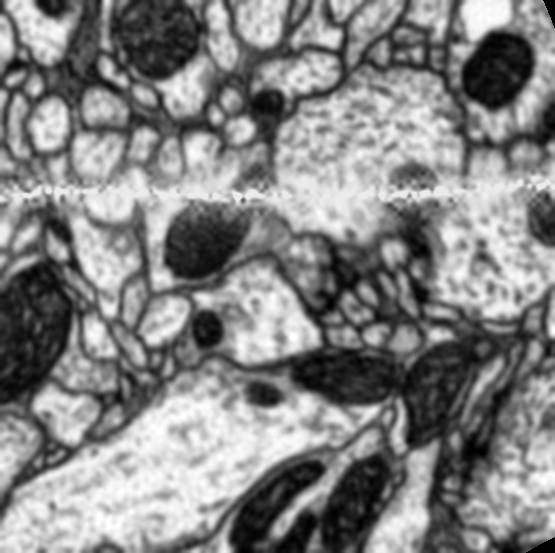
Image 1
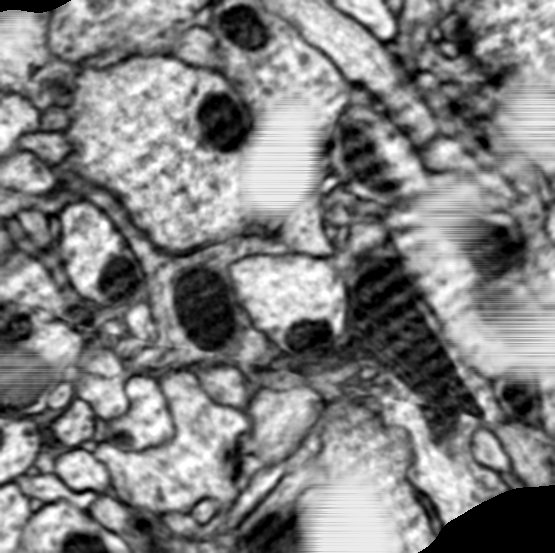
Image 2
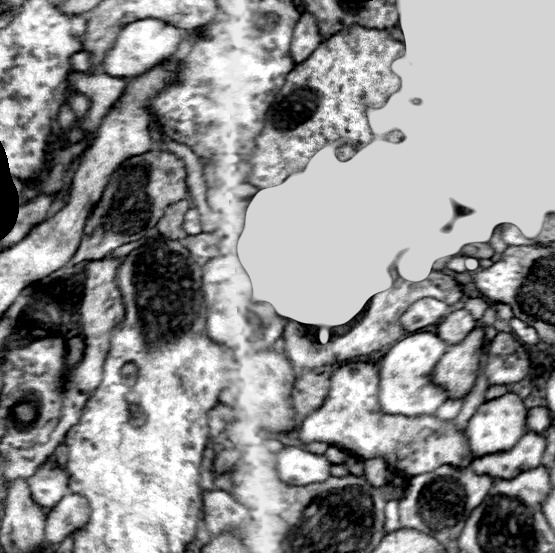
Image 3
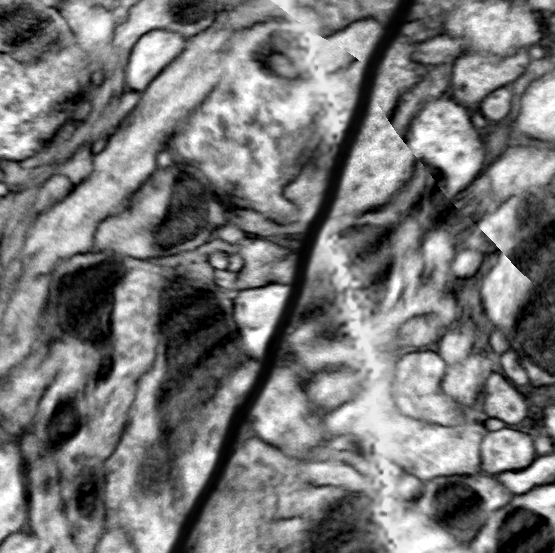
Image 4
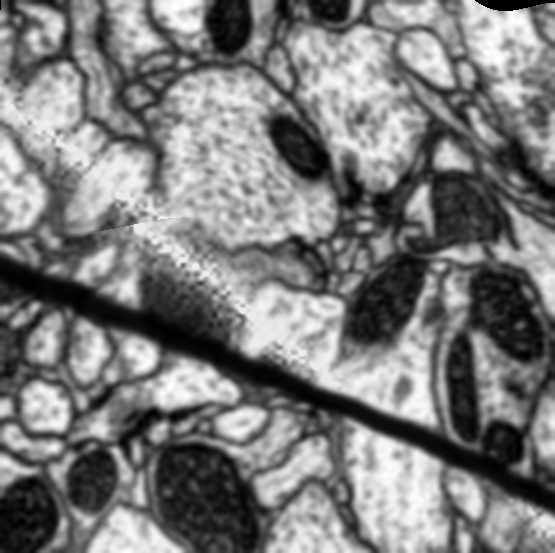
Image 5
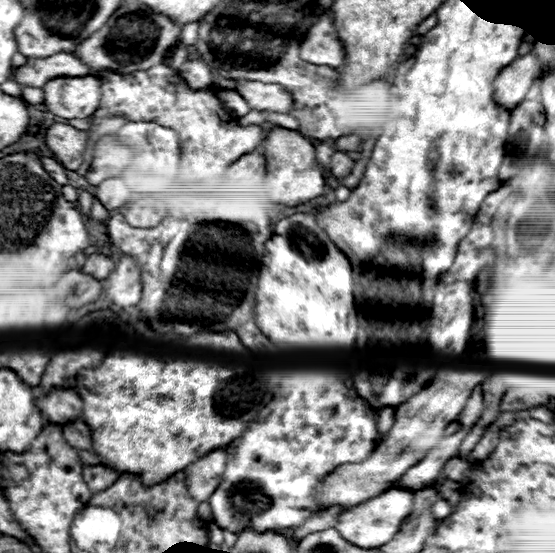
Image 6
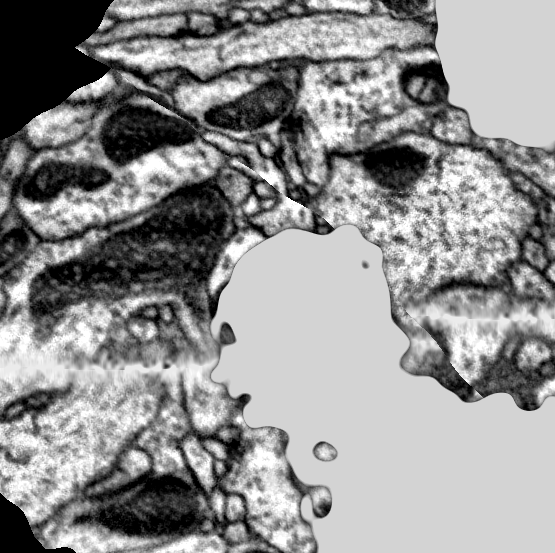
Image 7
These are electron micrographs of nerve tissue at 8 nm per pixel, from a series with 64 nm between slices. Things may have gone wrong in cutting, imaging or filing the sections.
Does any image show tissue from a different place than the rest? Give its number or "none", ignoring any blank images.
none

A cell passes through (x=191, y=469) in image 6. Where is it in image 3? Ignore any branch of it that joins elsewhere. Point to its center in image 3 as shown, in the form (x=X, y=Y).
(x=307, y=35)

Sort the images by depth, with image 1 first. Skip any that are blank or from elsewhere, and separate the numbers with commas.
1, 5, 3, 6, 4, 7, 2

